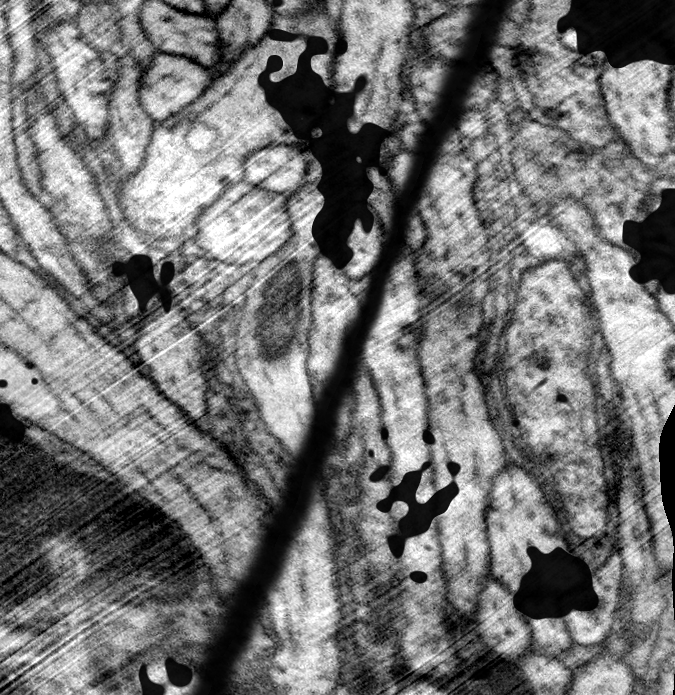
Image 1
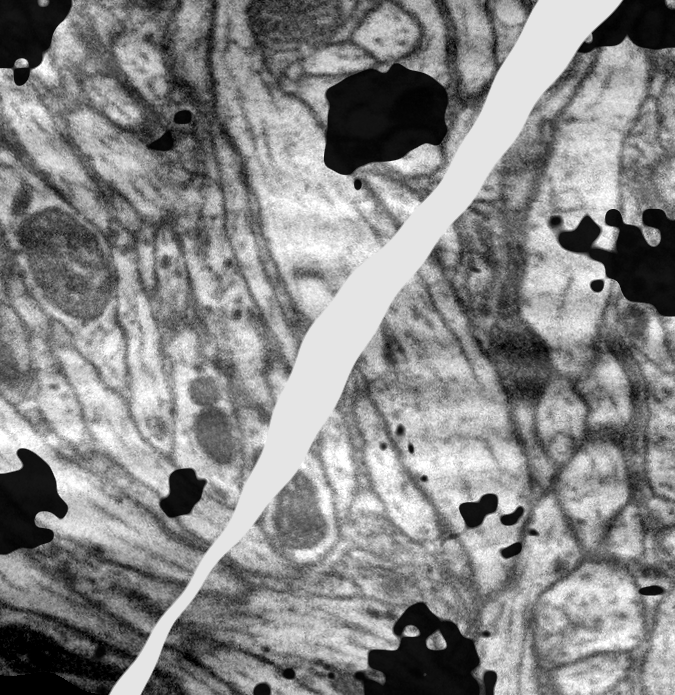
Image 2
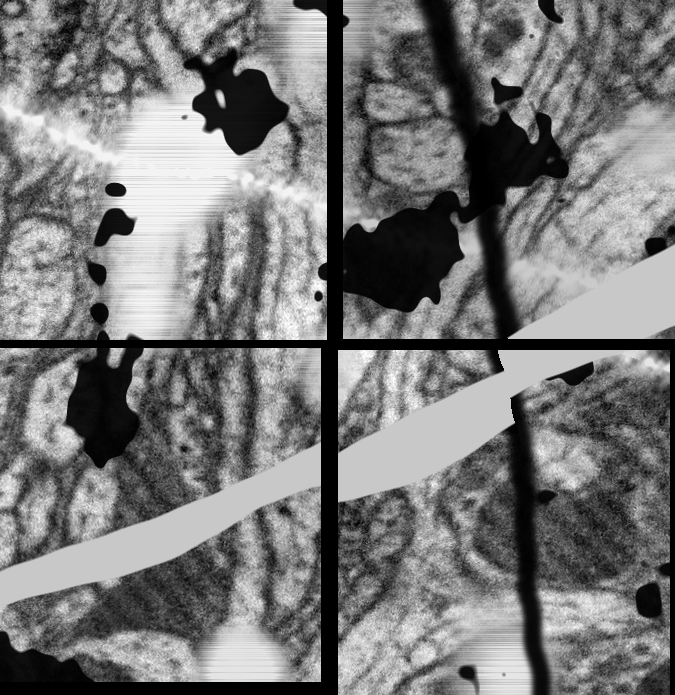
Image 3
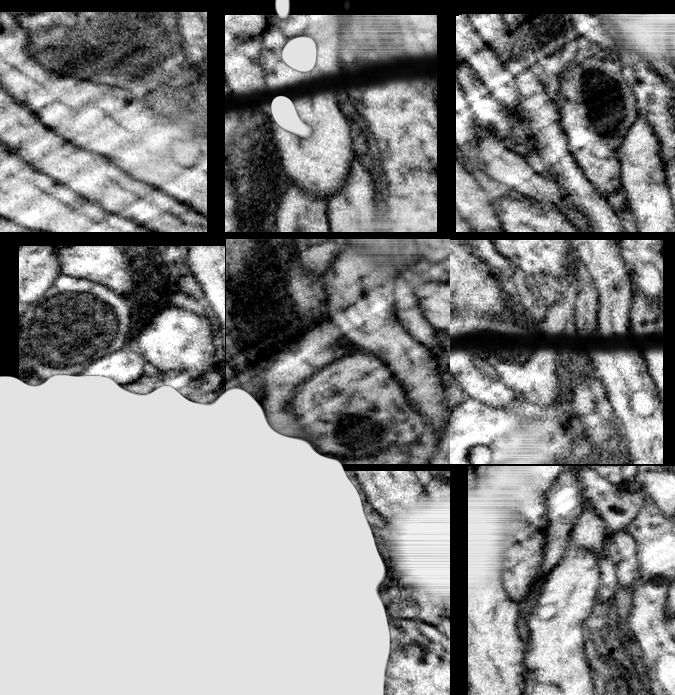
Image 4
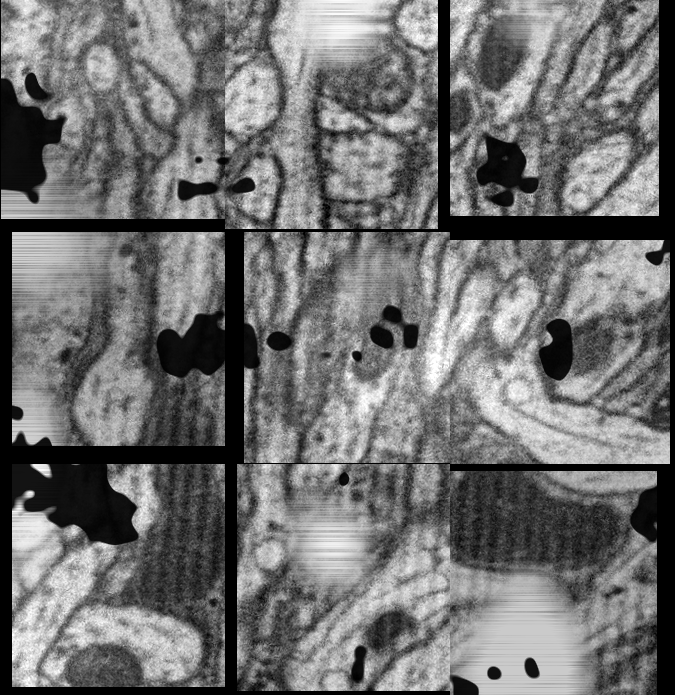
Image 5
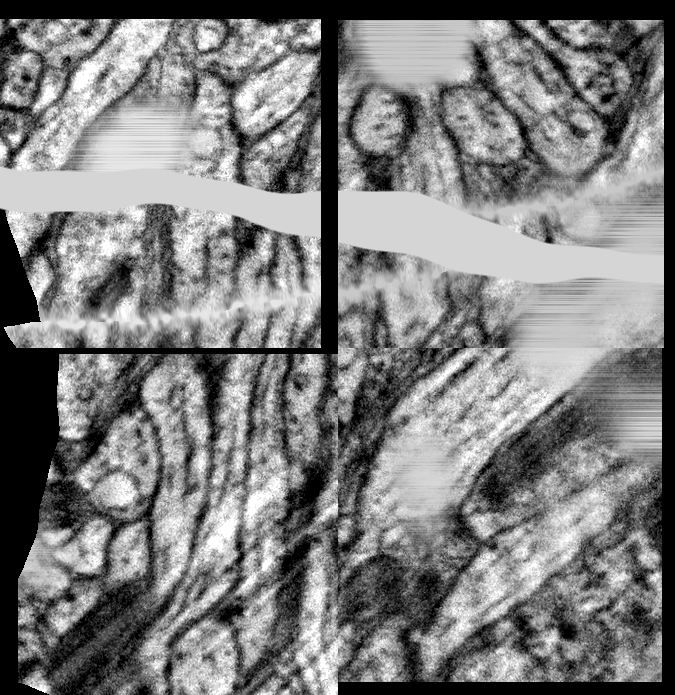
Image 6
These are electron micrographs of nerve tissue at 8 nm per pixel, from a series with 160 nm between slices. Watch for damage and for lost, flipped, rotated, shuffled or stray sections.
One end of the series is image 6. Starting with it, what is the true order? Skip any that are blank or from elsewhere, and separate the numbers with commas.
6, 1, 3, 5, 4, 2

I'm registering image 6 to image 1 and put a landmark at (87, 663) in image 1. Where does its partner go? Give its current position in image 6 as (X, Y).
(561, 584)

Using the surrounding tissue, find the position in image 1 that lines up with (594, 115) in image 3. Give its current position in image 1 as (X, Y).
(13, 181)

